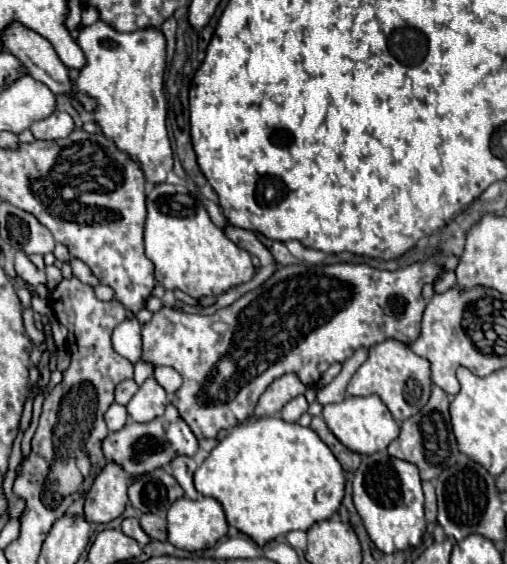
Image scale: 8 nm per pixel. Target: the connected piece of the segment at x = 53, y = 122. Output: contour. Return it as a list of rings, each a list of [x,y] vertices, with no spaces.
[[[58,112],[44,120],[34,122],[30,130],[34,138],[38,140],[60,140],[60,138],[66,138],[74,130],[74,122],[66,112]]]

